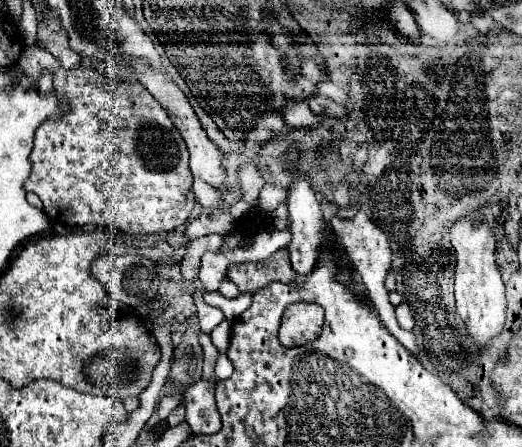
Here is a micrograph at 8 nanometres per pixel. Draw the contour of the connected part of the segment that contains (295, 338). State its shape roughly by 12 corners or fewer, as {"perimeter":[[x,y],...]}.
{"perimeter":[[293,303],[283,313],[281,345],[305,345],[319,337],[323,309]]}

